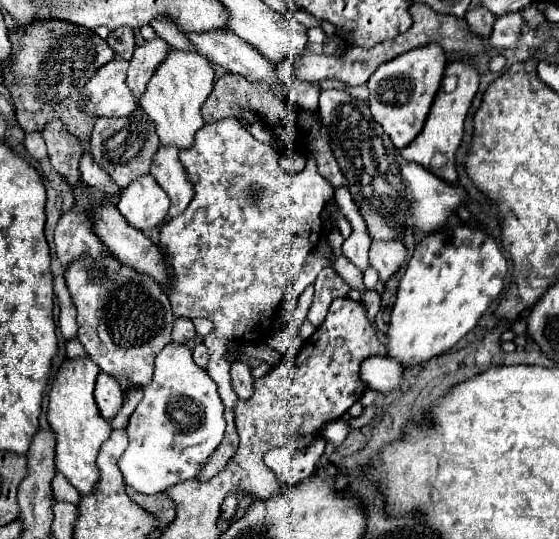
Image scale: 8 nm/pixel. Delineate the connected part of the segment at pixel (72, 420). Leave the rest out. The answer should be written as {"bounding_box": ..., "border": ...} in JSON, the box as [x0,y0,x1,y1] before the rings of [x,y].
{"bounding_box":[47,359,111,497],"border":[[[67,359],[59,373],[55,375],[55,381],[49,391],[49,411],[47,421],[55,433],[55,465],[57,471],[65,475],[65,479],[79,491],[81,497],[87,497],[95,491],[95,485],[99,483],[99,467],[95,463],[97,453],[101,445],[111,435],[111,425],[105,421],[97,409],[93,389],[95,389],[95,377],[99,373],[99,367],[89,359]]]}

